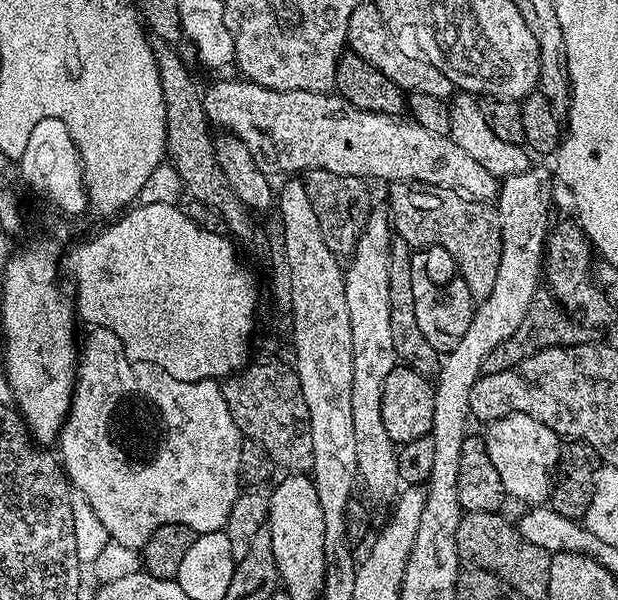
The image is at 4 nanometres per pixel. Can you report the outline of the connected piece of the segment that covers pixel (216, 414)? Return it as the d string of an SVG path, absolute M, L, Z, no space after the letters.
M101 326L89 329L87 332L88 339L85 342L83 339L82 349L78 354L76 388L72 391L72 406L68 409L68 417L64 419L64 426L60 430L58 439L58 447L60 446L58 458L64 467L64 473L68 476L69 483L78 491L79 497L89 502L90 508L94 510L94 516L102 520L102 525L109 533L111 541L124 544L136 551L143 548L146 540L150 540L150 536L154 536L154 532L158 532L162 524L186 524L186 528L190 528L197 536L223 530L230 516L230 508L234 508L234 500L240 495L242 489L238 468L242 435L230 416L230 408L226 408L221 383L216 380L206 382L178 380L148 362L133 360L122 344L122 340L114 336L114 332Z

